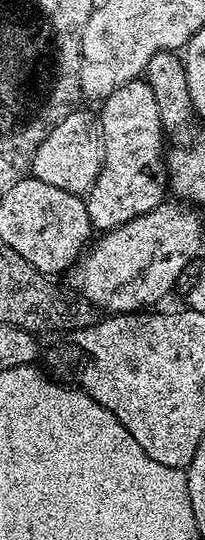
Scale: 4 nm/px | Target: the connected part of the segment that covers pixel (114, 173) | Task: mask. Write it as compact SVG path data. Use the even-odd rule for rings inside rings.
M143 78L131 79L126 85L114 89L114 93L110 93L103 99L101 107L104 108L98 111L98 122L100 142L104 145L104 160L94 185L86 192L86 202L93 228L103 233L113 231L126 221L134 221L134 217L142 217L142 213L150 213L150 209L165 202L168 172L164 152L166 136L160 125L158 105L154 102L154 92L150 90L150 85L144 82Z

